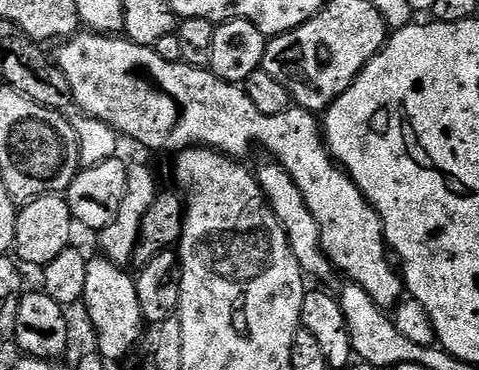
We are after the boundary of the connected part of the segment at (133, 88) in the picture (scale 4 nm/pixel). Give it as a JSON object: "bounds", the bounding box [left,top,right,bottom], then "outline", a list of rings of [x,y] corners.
{"bounds":[55,32,403,308],"outline":[[[78,32],[72,38],[62,41],[56,47],[55,61],[57,67],[63,72],[63,76],[67,76],[67,84],[71,84],[71,92],[73,93],[73,106],[81,110],[87,116],[91,116],[95,120],[103,120],[103,124],[110,126],[112,130],[117,131],[118,135],[130,138],[133,142],[138,142],[141,146],[146,146],[149,150],[173,150],[172,152],[180,152],[188,148],[205,147],[214,150],[220,150],[230,156],[241,156],[237,154],[245,154],[249,150],[249,142],[254,142],[257,146],[262,146],[266,150],[266,155],[271,156],[272,161],[278,162],[286,172],[291,176],[291,180],[295,180],[295,184],[299,187],[299,192],[303,192],[303,200],[307,200],[307,208],[311,208],[311,216],[315,216],[315,224],[319,224],[319,232],[321,233],[321,247],[323,252],[329,258],[329,263],[333,266],[334,271],[341,270],[346,275],[348,281],[359,284],[359,288],[363,288],[363,292],[367,292],[367,296],[371,296],[371,300],[375,300],[375,304],[382,308],[393,308],[402,301],[403,298],[403,279],[399,273],[398,267],[395,265],[394,259],[391,257],[391,251],[385,244],[385,229],[381,223],[381,217],[375,212],[375,208],[363,196],[363,192],[351,180],[351,176],[346,170],[342,170],[336,162],[333,161],[332,154],[329,153],[328,146],[325,145],[323,137],[323,126],[320,121],[317,122],[312,113],[308,110],[300,108],[290,108],[279,112],[278,114],[264,114],[259,112],[259,108],[255,108],[255,104],[251,104],[251,96],[247,96],[247,92],[240,85],[232,82],[224,82],[219,76],[215,76],[213,71],[203,66],[189,66],[185,62],[168,62],[163,60],[163,56],[159,56],[153,51],[152,46],[136,46],[135,43],[129,41],[124,36],[110,36],[108,34],[95,34],[92,32]]]}

